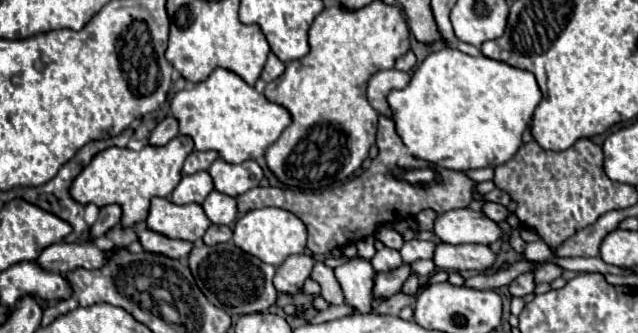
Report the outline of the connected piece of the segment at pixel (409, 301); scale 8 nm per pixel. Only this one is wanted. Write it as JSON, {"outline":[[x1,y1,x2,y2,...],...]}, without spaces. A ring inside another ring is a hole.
{"outline":[[396,292,396,294,390,296,388,300,380,302,380,304,374,308,374,312,378,312,378,314,394,314,394,316,396,316,404,306,414,306,414,302,416,302,416,296,414,296,414,294]]}

